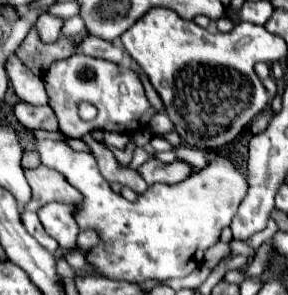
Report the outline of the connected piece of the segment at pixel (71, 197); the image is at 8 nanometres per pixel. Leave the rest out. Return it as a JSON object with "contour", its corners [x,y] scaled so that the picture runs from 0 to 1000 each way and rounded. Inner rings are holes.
{"contour":[[[128,563],[87,576],[94,617],[115,644],[115,678],[94,692],[94,712],[135,712],[142,698],[170,685],[219,685],[219,692],[274,692],[288,664],[253,637],[233,603],[219,603],[212,583],[191,583],[184,569],[163,563]]]}

